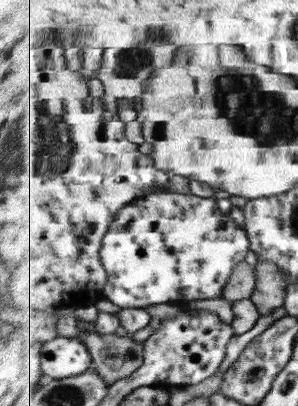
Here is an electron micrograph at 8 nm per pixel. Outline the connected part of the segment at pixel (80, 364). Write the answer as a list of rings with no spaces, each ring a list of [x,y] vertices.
[[[78,336],[55,337],[44,343],[42,355],[46,380],[81,376],[95,365],[89,347]]]

